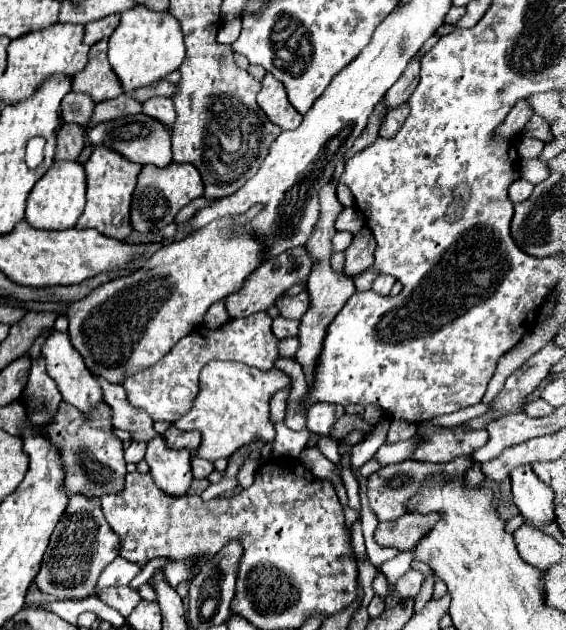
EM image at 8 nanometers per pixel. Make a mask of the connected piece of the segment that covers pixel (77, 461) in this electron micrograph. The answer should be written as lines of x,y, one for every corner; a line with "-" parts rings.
60,401
56,415
50,423
40,427
42,437
54,443
60,451
62,467
64,467
64,483
62,489
66,495
84,495
84,497
102,497
108,493
120,493
124,489
126,461
122,441
114,433
110,407
102,401
94,407
90,415
80,413
76,407

